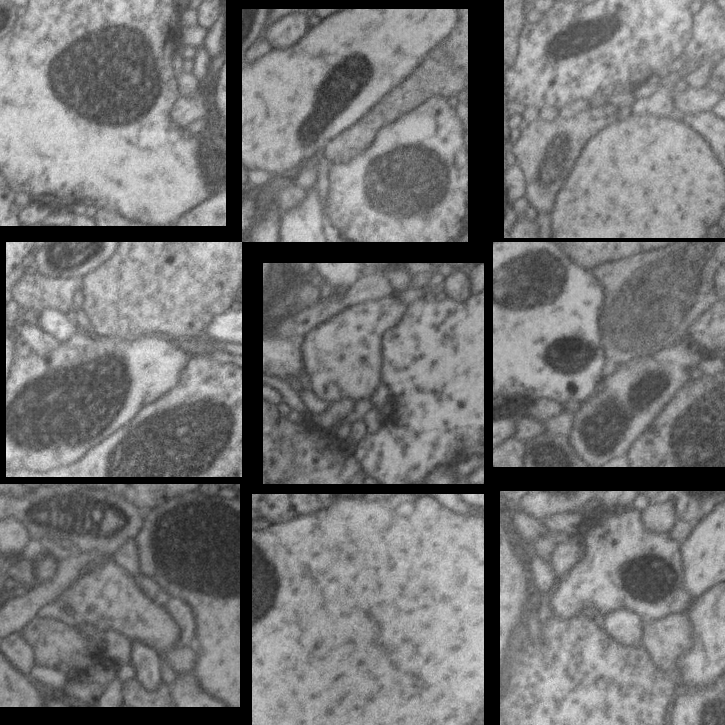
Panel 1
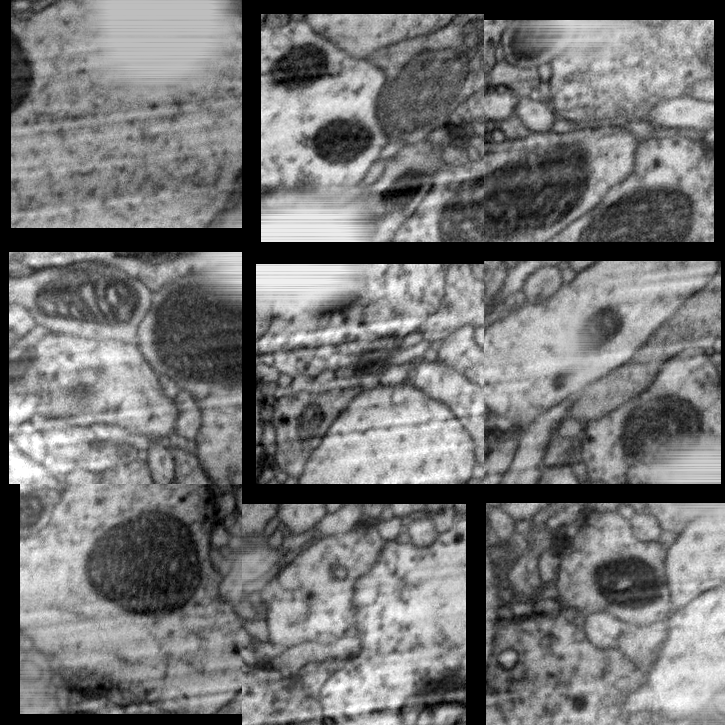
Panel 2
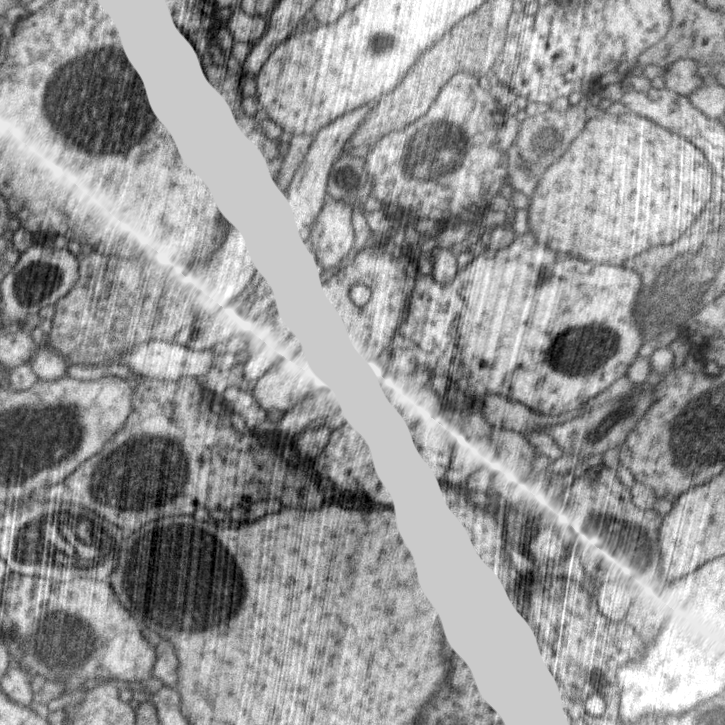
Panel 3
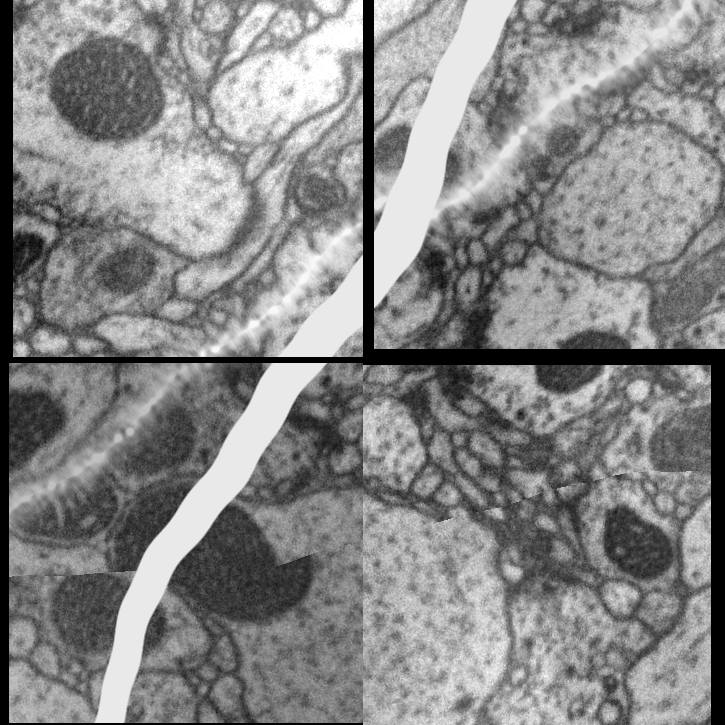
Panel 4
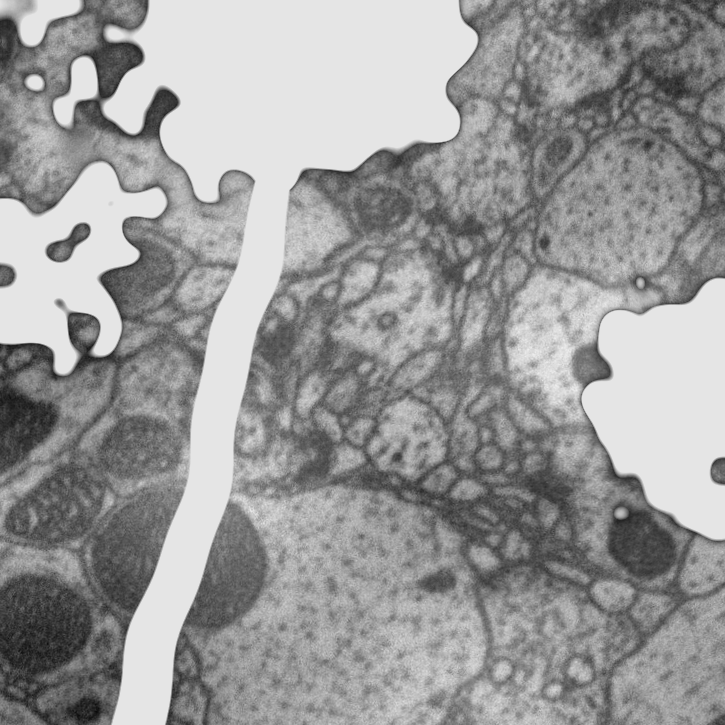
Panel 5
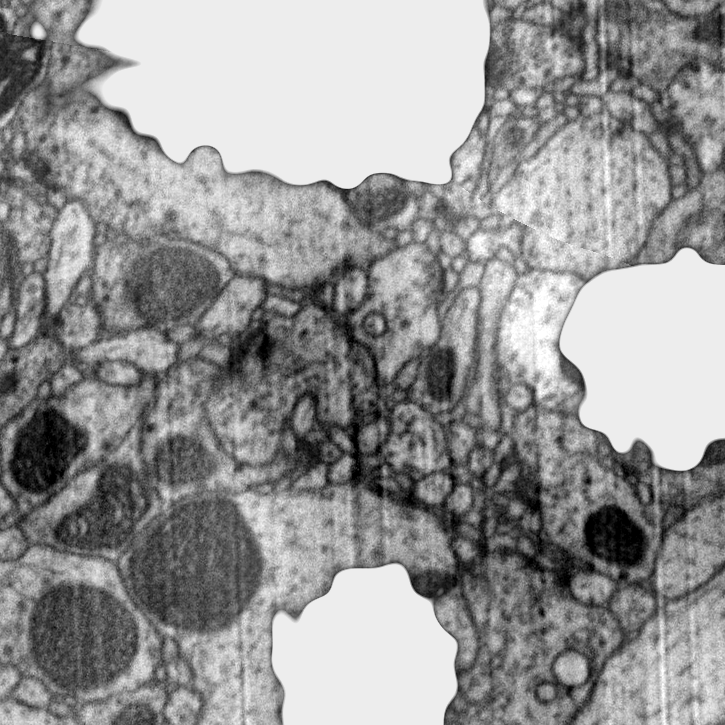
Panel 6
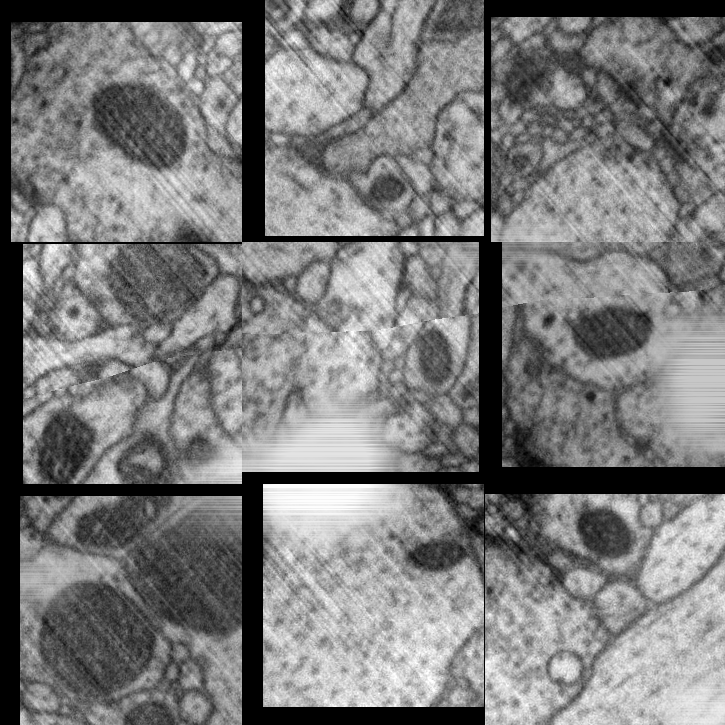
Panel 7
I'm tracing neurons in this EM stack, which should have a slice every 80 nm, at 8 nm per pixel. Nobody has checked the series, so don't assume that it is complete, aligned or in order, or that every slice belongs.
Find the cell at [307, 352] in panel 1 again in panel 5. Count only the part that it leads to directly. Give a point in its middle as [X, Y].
[419, 287]

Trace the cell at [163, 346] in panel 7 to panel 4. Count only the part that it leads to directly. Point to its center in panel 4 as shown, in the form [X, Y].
[196, 282]

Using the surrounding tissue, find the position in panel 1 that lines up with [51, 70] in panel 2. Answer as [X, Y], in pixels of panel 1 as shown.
[292, 577]

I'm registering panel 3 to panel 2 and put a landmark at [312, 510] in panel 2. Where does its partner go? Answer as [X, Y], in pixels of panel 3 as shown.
[341, 233]

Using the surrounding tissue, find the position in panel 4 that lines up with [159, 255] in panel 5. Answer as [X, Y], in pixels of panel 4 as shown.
[147, 253]

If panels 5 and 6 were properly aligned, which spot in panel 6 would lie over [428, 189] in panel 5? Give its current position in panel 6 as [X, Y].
[413, 188]

